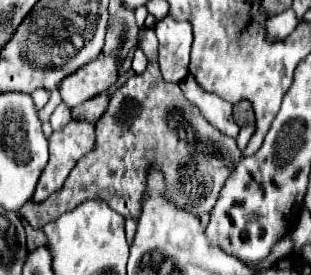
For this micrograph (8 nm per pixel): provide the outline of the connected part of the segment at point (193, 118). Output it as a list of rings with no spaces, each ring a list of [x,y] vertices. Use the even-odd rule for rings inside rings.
[[[143,29],[137,37],[137,47],[145,53],[149,59],[149,67],[143,75],[133,75],[123,89],[117,89],[115,95],[109,101],[109,107],[105,115],[97,121],[97,147],[75,165],[75,169],[69,173],[65,185],[55,191],[47,201],[35,205],[33,201],[27,201],[21,207],[21,215],[33,229],[41,229],[47,223],[55,221],[63,213],[75,209],[79,203],[85,199],[101,199],[105,201],[113,211],[117,211],[123,217],[133,217],[139,219],[139,205],[143,197],[143,189],[147,185],[147,165],[159,165],[159,169],[165,171],[167,175],[167,193],[175,197],[177,205],[183,205],[183,209],[189,209],[189,213],[195,213],[195,217],[211,213],[215,207],[221,187],[229,173],[235,169],[239,159],[243,157],[241,149],[237,151],[235,139],[219,133],[213,125],[207,123],[207,119],[191,105],[185,97],[179,85],[167,85],[163,77],[159,77],[159,67],[155,65],[157,61],[157,37],[153,29]]]

